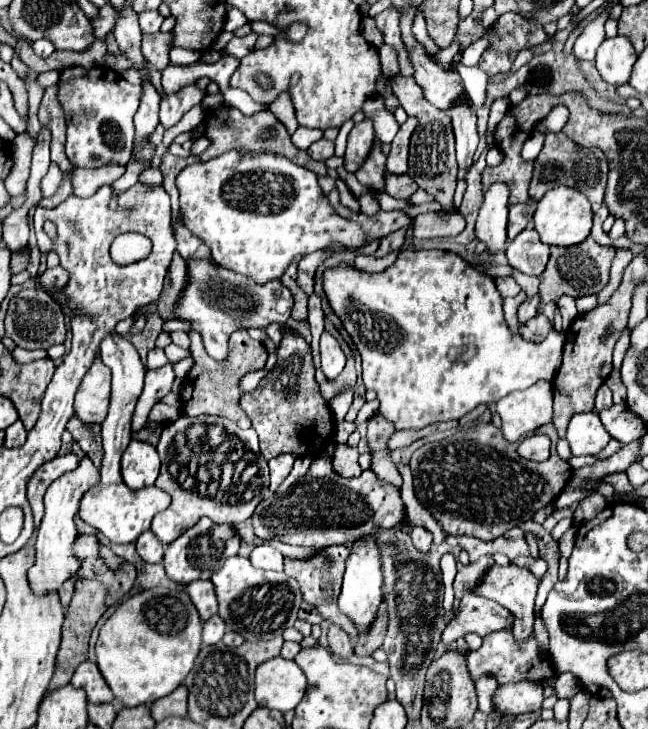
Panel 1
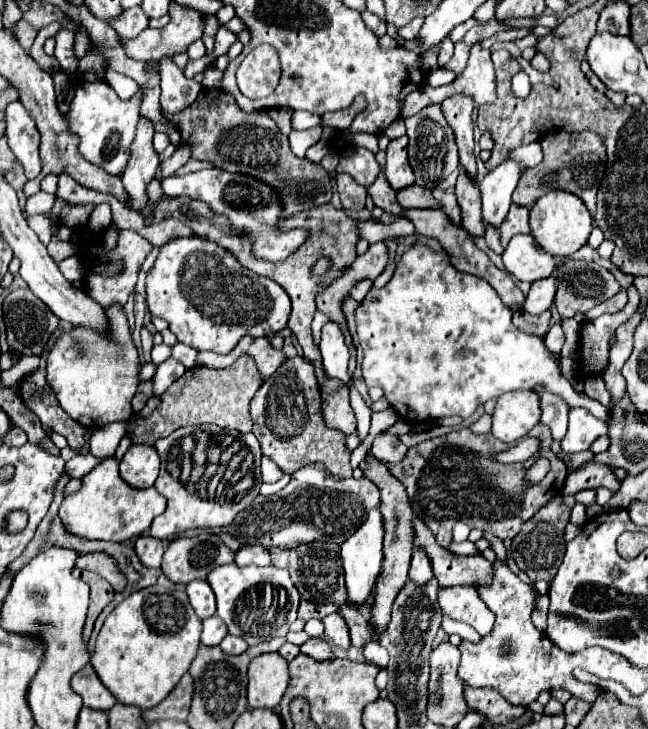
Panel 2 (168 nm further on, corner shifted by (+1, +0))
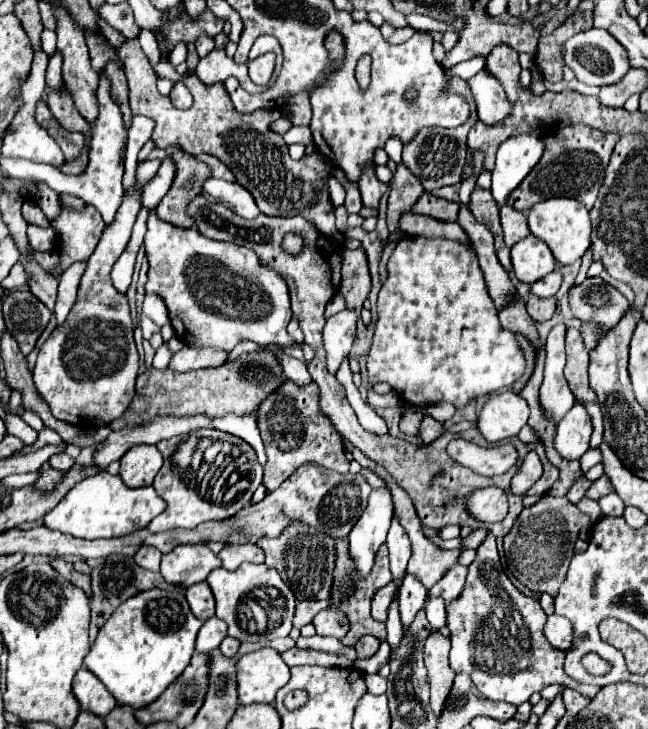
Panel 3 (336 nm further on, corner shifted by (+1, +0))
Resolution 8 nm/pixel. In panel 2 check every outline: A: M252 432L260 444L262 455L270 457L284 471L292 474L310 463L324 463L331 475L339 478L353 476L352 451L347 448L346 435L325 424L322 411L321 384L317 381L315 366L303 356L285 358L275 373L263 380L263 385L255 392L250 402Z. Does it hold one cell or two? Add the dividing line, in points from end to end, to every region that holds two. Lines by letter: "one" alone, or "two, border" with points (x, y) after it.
A: one

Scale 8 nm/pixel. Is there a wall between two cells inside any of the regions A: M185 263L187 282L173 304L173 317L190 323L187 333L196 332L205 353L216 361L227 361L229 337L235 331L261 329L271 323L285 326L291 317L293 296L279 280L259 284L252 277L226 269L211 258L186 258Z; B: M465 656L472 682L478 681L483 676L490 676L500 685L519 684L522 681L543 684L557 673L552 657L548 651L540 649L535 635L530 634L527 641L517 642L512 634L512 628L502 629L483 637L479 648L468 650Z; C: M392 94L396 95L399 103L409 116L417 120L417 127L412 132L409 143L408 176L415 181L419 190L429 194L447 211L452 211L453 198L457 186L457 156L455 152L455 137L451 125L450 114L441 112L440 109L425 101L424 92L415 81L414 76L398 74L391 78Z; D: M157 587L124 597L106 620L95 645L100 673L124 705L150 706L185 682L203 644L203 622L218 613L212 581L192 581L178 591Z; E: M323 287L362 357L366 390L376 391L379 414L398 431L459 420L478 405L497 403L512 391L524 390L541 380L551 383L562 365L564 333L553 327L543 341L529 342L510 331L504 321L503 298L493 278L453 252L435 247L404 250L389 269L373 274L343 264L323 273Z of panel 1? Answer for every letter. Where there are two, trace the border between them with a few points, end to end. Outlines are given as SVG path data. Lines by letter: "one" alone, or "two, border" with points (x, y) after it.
A: one
B: one
C: one
D: two, border (184, 588), (198, 616), (203, 621)
E: one

